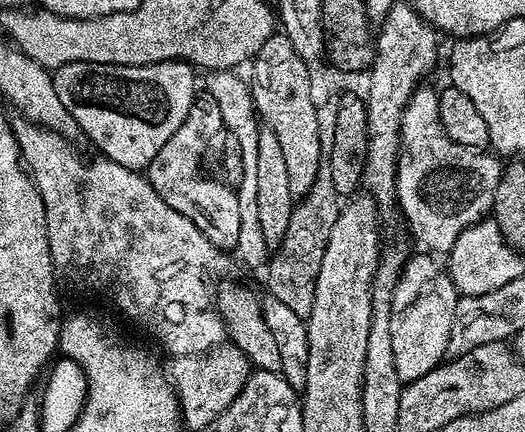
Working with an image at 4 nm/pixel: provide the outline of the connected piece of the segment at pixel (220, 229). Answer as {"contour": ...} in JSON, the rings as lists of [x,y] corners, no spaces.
{"contour":[[[207,90],[197,91],[196,97],[190,102],[190,110],[186,110],[186,118],[182,118],[182,126],[170,134],[166,141],[166,146],[154,154],[154,158],[149,162],[146,175],[154,186],[154,190],[171,208],[178,210],[206,238],[221,250],[235,249],[238,242],[238,226],[242,226],[242,217],[238,214],[238,198],[235,191],[227,186],[212,188],[208,180],[200,173],[200,159],[204,156],[204,151],[212,144],[212,139],[219,132],[225,131],[222,109],[218,107],[218,101],[214,94]]]}

